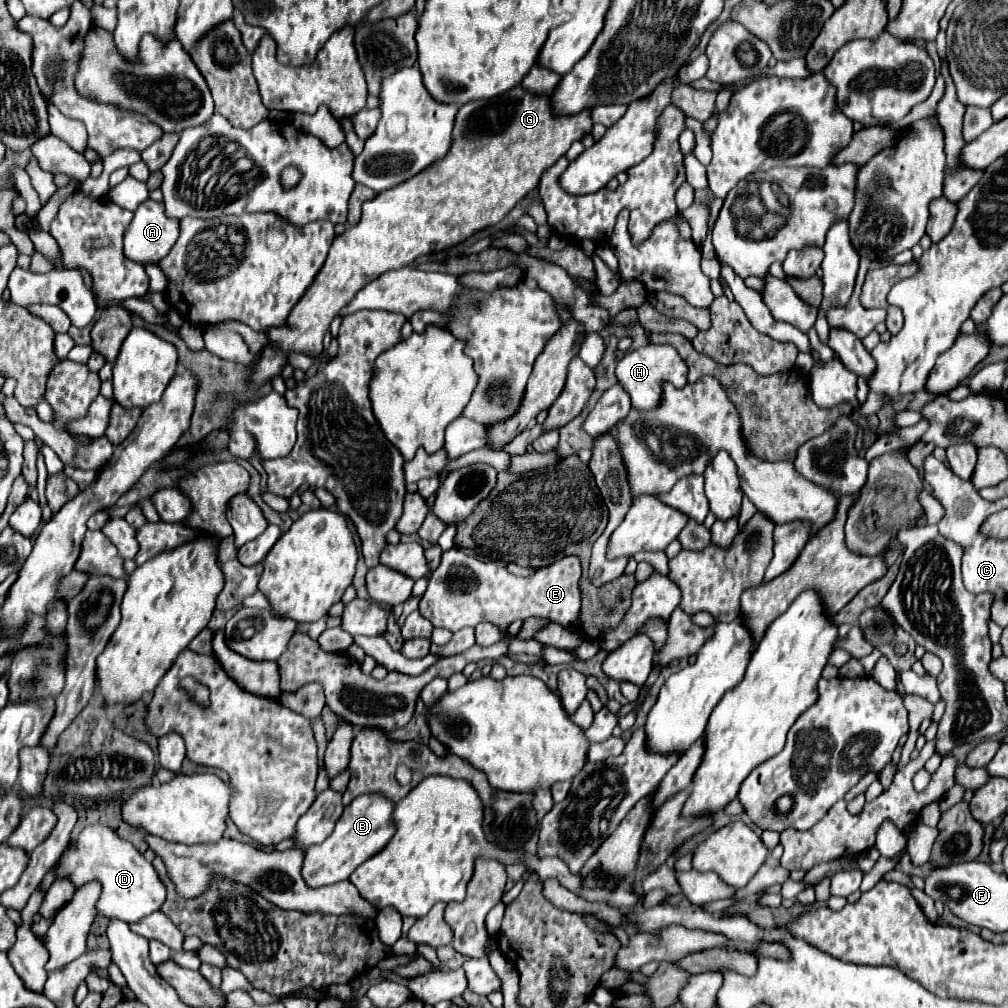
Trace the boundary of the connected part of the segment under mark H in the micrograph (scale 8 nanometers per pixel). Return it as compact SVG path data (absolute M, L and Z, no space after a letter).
M663 344L663 346L643 346L637 350L627 352L615 368L615 376L617 382L627 390L633 408L637 410L651 410L651 406L655 406L655 402L659 402L659 386L665 382L671 382L673 386L685 386L687 384L687 364L679 358L677 350Z

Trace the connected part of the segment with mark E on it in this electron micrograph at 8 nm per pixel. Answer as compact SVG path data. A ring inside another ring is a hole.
M463 550L443 552L441 566L431 574L429 588L419 602L419 612L439 628L457 632L465 626L477 626L479 622L491 622L501 632L507 632L511 622L535 618L547 618L561 624L567 630L579 628L579 578L581 564L577 556L565 556L563 560L535 570L533 576L513 576L499 562L481 562L467 556ZM475 574L475 582L473 582Z

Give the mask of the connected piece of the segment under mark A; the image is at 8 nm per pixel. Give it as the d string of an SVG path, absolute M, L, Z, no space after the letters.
M147 198L135 210L123 234L123 254L139 264L155 264L165 258L179 238L179 220L165 214L163 202Z

